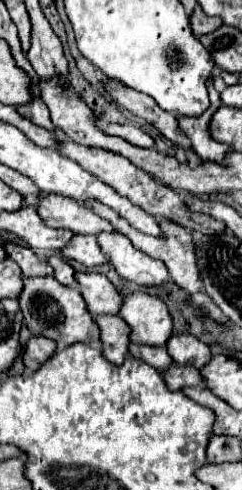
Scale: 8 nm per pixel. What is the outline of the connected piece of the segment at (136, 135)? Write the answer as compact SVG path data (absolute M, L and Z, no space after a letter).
M107 125L101 131L107 133L107 135L121 137L135 147L143 147L143 149L153 149L155 147L155 139L151 135L147 135L143 129L133 127L133 125Z

